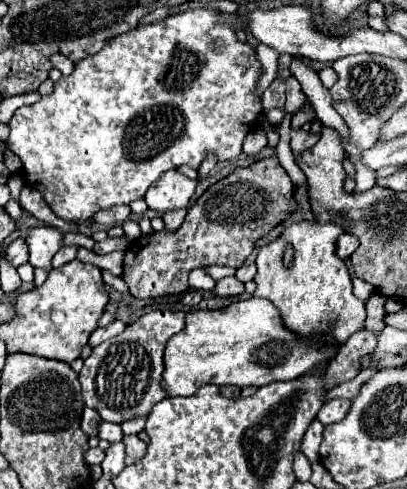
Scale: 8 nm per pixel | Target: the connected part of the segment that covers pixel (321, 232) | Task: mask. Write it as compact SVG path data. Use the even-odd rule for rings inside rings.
M296 221L288 227L284 227L284 231L274 241L270 241L258 249L258 257L256 257L258 273L254 277L254 283L256 283L254 295L270 299L280 309L282 319L288 329L298 331L304 337L316 337L328 329L328 323L334 323L332 337L334 337L336 345L342 345L354 331L358 331L364 325L364 319L366 319L364 303L352 295L352 279L350 279L348 267L346 267L344 259L340 259L336 255L336 241L338 241L338 235L342 235L342 233L344 233L344 229L336 223Z

